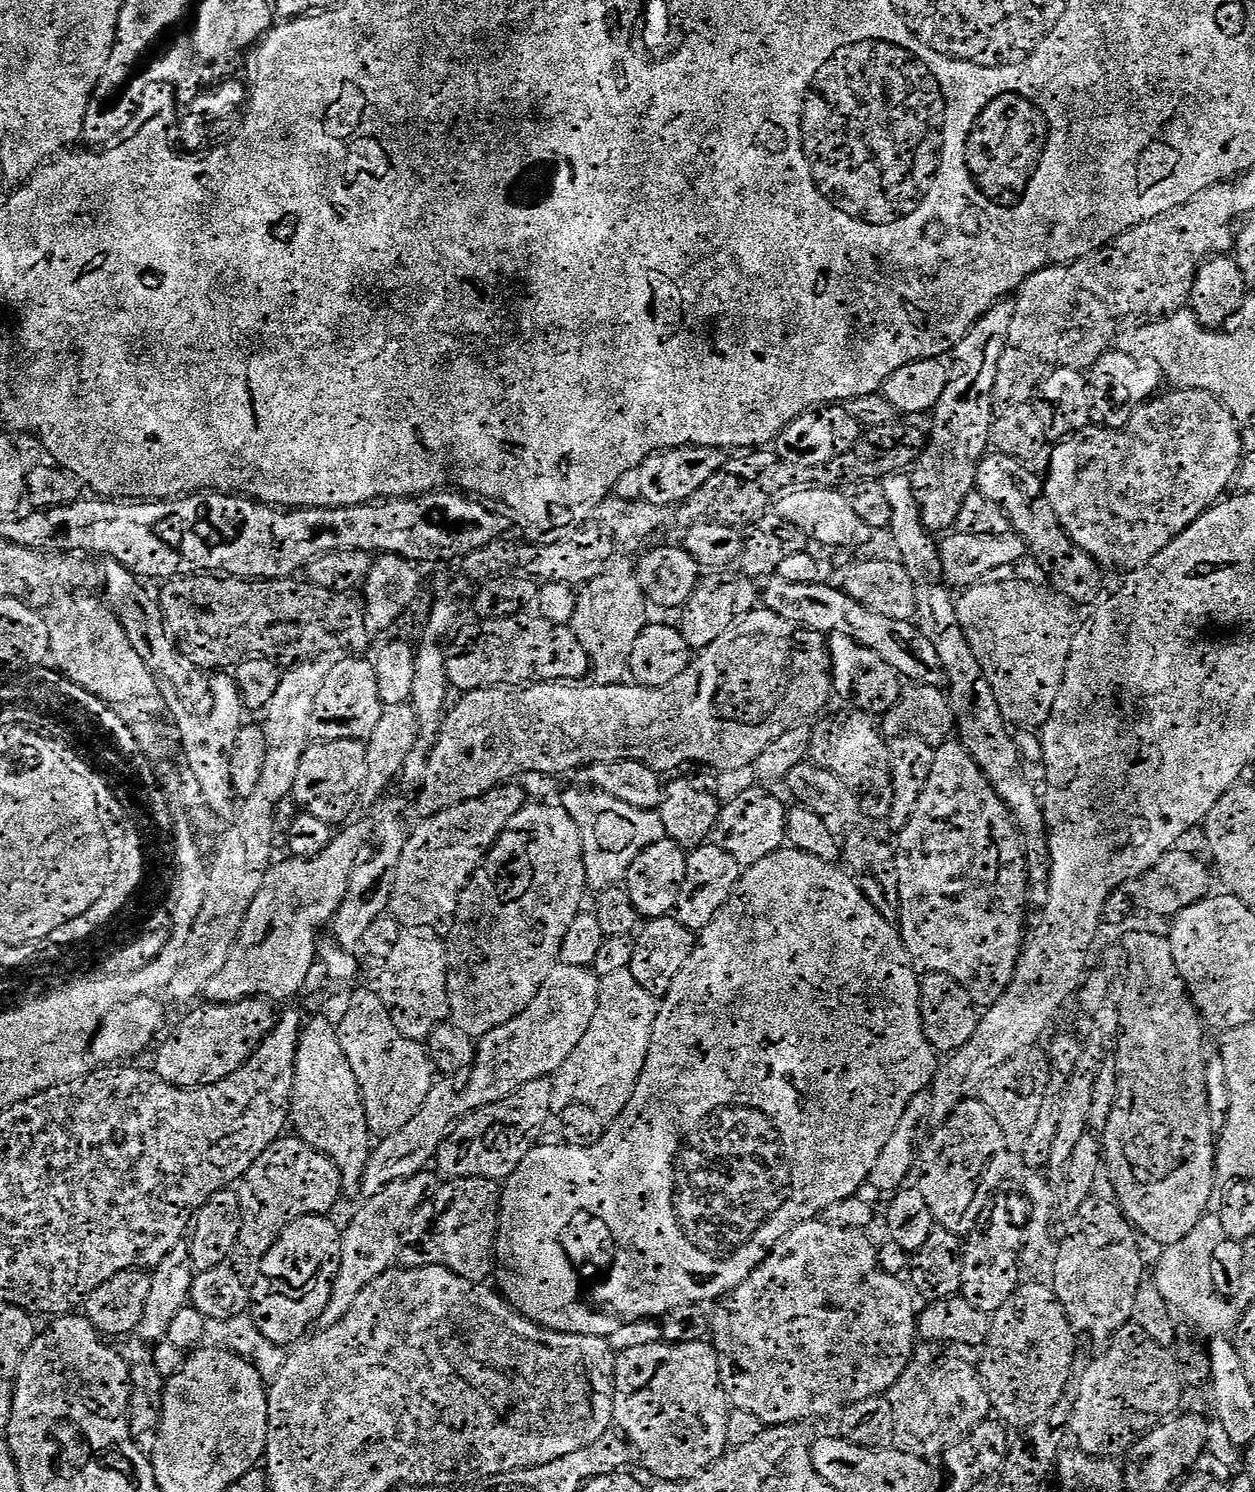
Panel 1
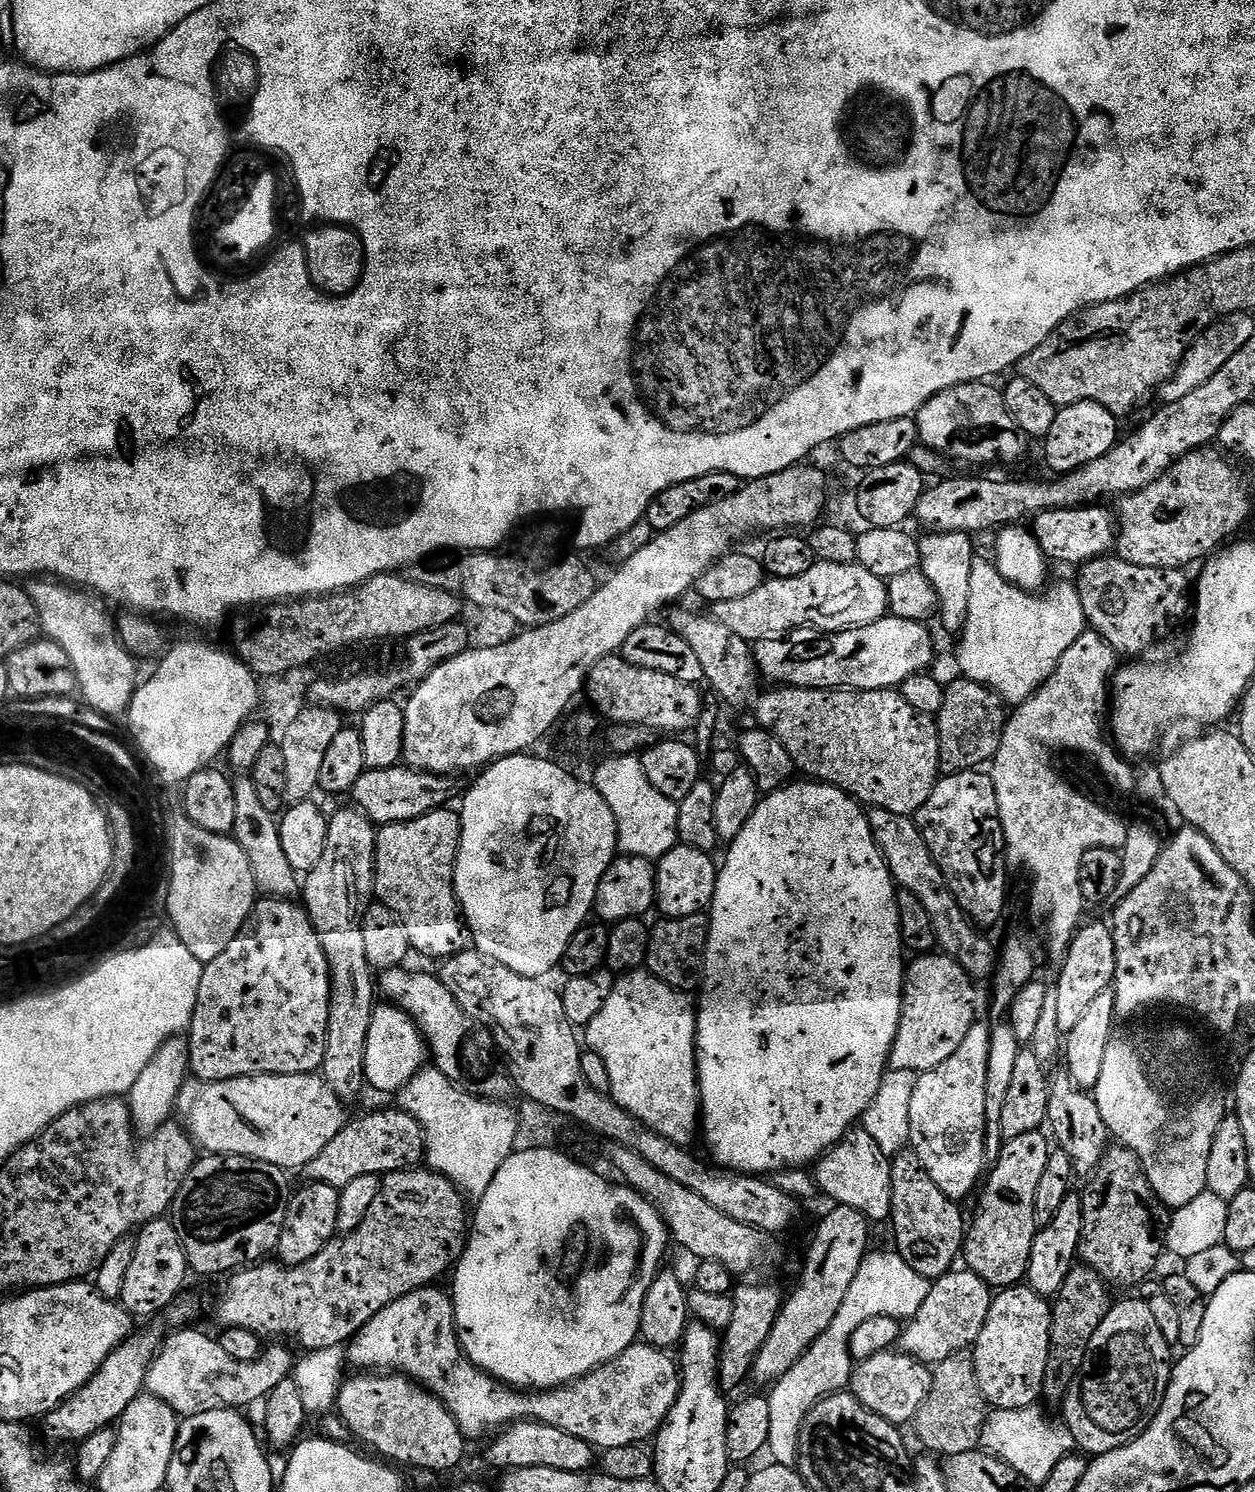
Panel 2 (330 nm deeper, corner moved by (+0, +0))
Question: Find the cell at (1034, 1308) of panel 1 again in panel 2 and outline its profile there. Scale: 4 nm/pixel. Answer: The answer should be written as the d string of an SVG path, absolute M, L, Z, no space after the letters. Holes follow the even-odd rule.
M1013 1286L997 1291L992 1297L990 1314L974 1345L976 1381L985 1405L993 1409L1031 1408L1041 1399L1046 1378L1046 1358L1050 1354L1052 1310L1049 1301L1027 1286Z

